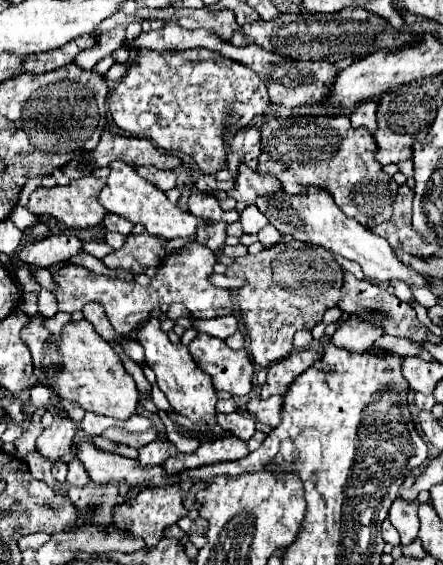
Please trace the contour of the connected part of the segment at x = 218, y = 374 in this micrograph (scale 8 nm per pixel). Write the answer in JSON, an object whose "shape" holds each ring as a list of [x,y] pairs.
{"shape":[[[199,334],[191,342],[191,356],[213,378],[215,390],[225,390],[231,396],[247,396],[253,390],[255,366],[249,352],[235,352],[225,340]]]}

